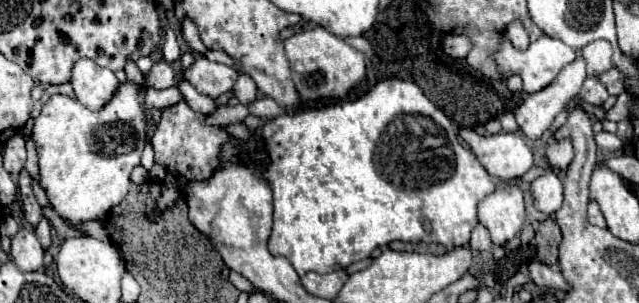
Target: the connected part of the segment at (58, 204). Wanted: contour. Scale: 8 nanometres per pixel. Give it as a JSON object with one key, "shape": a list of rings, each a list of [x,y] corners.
{"shape":[[[159,61],[151,67],[151,71],[143,77],[141,85],[131,81],[123,81],[111,101],[99,109],[89,111],[79,101],[73,101],[65,95],[53,95],[41,109],[39,117],[35,119],[33,139],[37,143],[39,153],[39,171],[41,171],[41,187],[45,189],[53,209],[73,223],[91,221],[91,219],[105,219],[109,209],[119,205],[125,195],[129,193],[131,185],[131,171],[139,165],[143,147],[147,143],[147,115],[145,115],[145,91],[147,89],[167,89],[175,85],[175,71],[165,61]]]}

